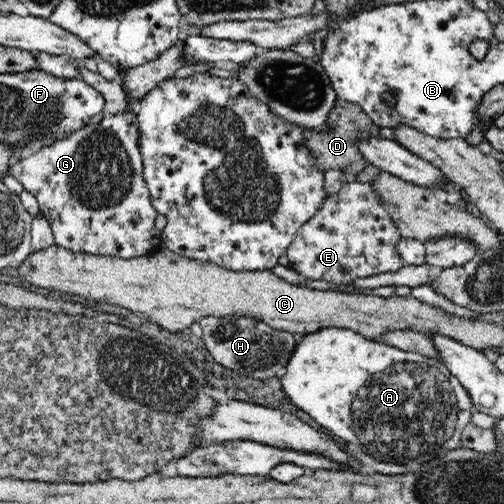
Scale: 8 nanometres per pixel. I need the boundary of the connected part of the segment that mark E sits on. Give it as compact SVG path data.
M352 180L344 183L337 194L326 198L318 212L298 229L294 240L286 250L288 267L308 280L320 279L335 284L349 284L358 278L398 272L405 266L396 250L397 242L403 238L401 230L386 211L386 205L380 193L373 187L373 183Z

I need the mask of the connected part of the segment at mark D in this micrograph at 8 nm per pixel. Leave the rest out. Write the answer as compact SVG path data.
M337 99L332 106L332 110L328 112L326 116L326 128L324 130L314 130L313 128L305 128L302 126L303 143L307 147L307 150L311 153L311 156L315 158L315 168L322 173L330 172L330 170L341 170L349 176L353 176L354 179L357 175L364 171L365 167L370 165L370 162L366 161L364 155L360 153L360 142L362 139L382 138L380 128L373 124L373 120L365 113L365 110L356 102L348 102L342 99Z

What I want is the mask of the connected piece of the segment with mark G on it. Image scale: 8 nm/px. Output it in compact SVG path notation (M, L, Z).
M135 112L106 114L97 126L84 125L66 138L32 151L27 157L12 164L8 174L17 178L23 190L37 199L39 214L48 221L58 246L74 252L110 257L144 256L162 248L163 236L162 231L154 226L154 220L159 214L152 207L151 194L143 178L140 136Z

